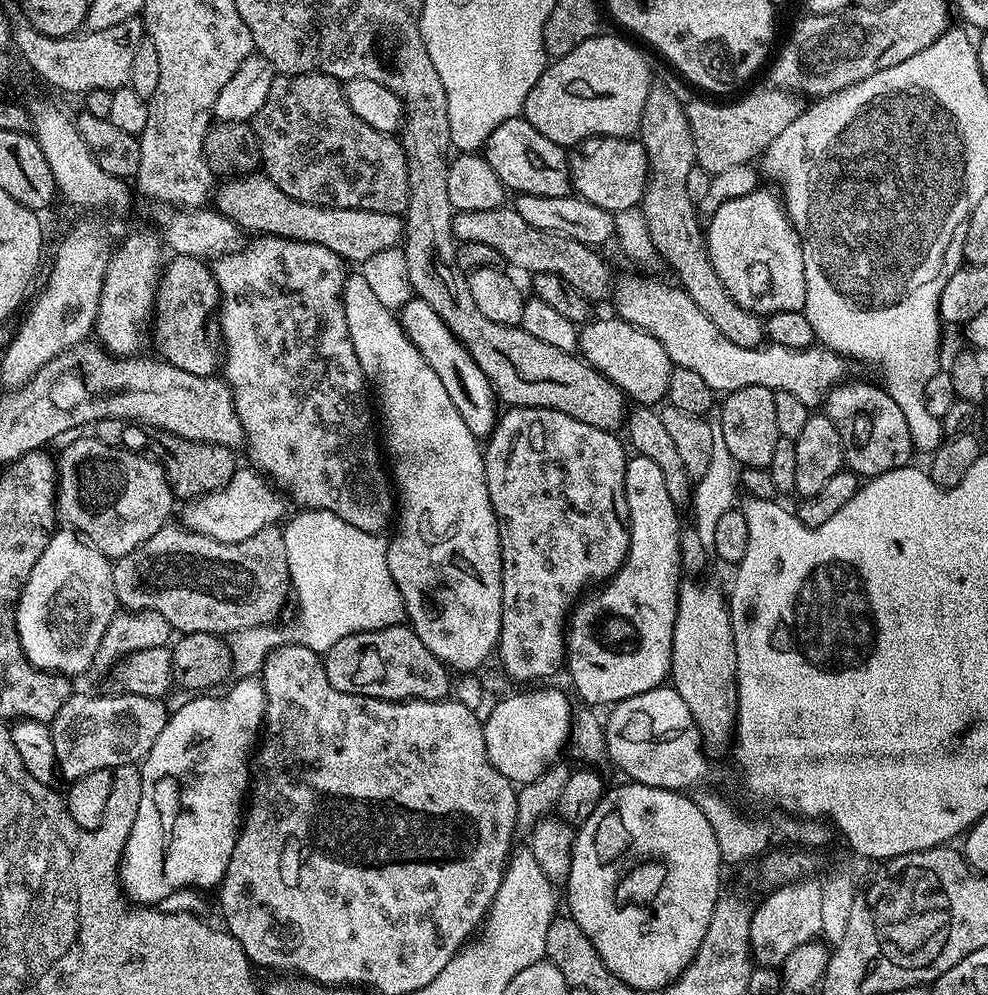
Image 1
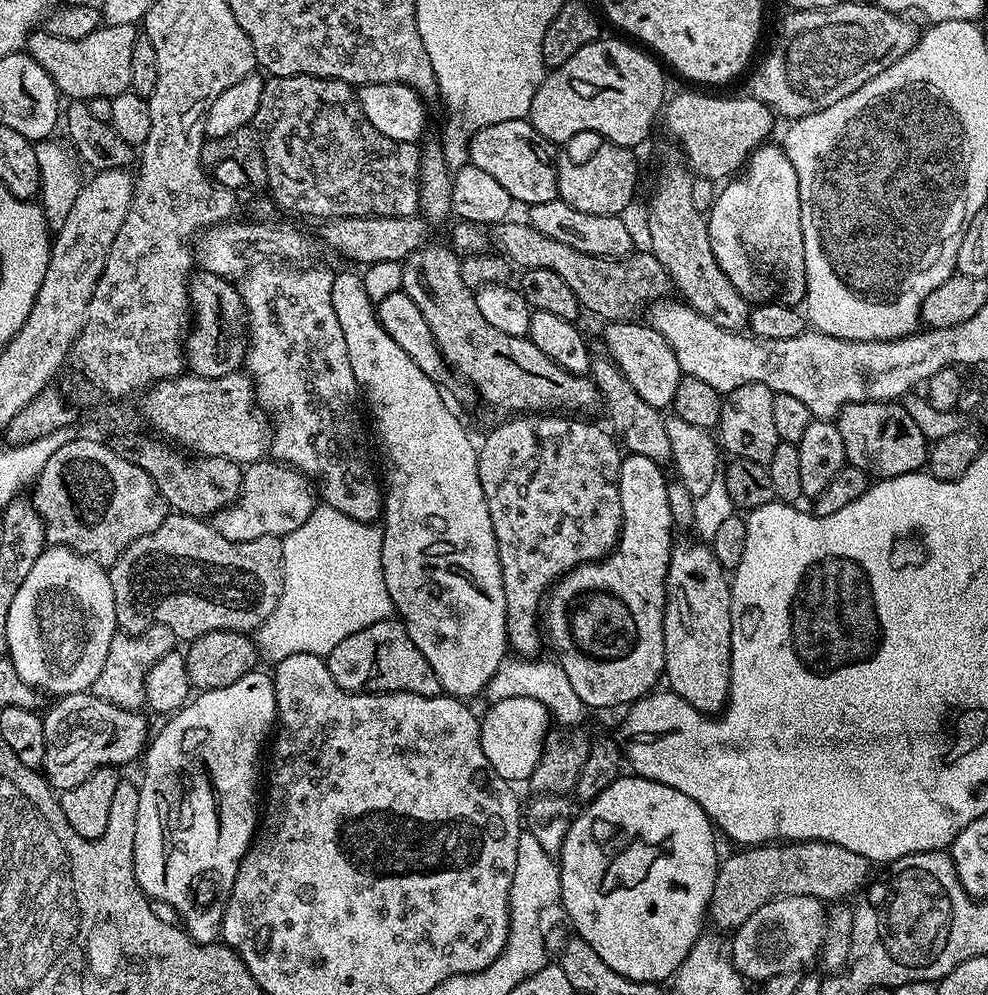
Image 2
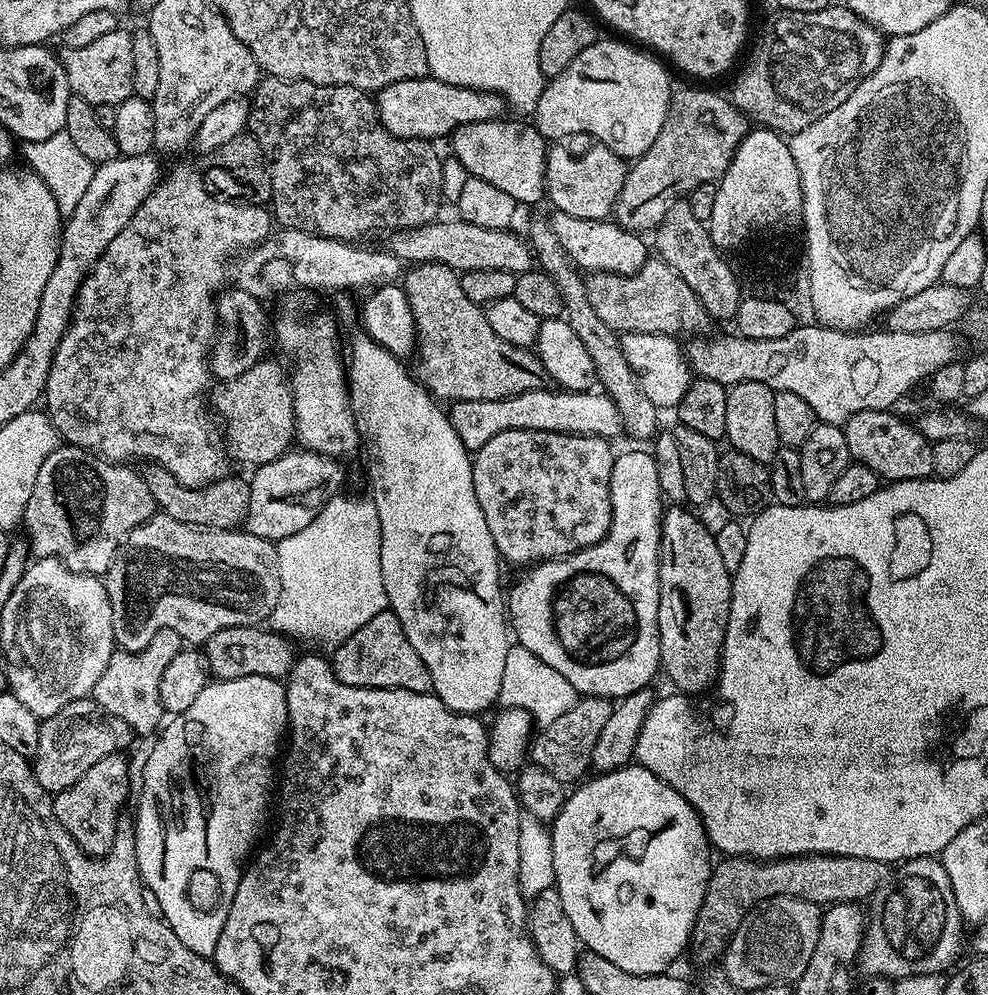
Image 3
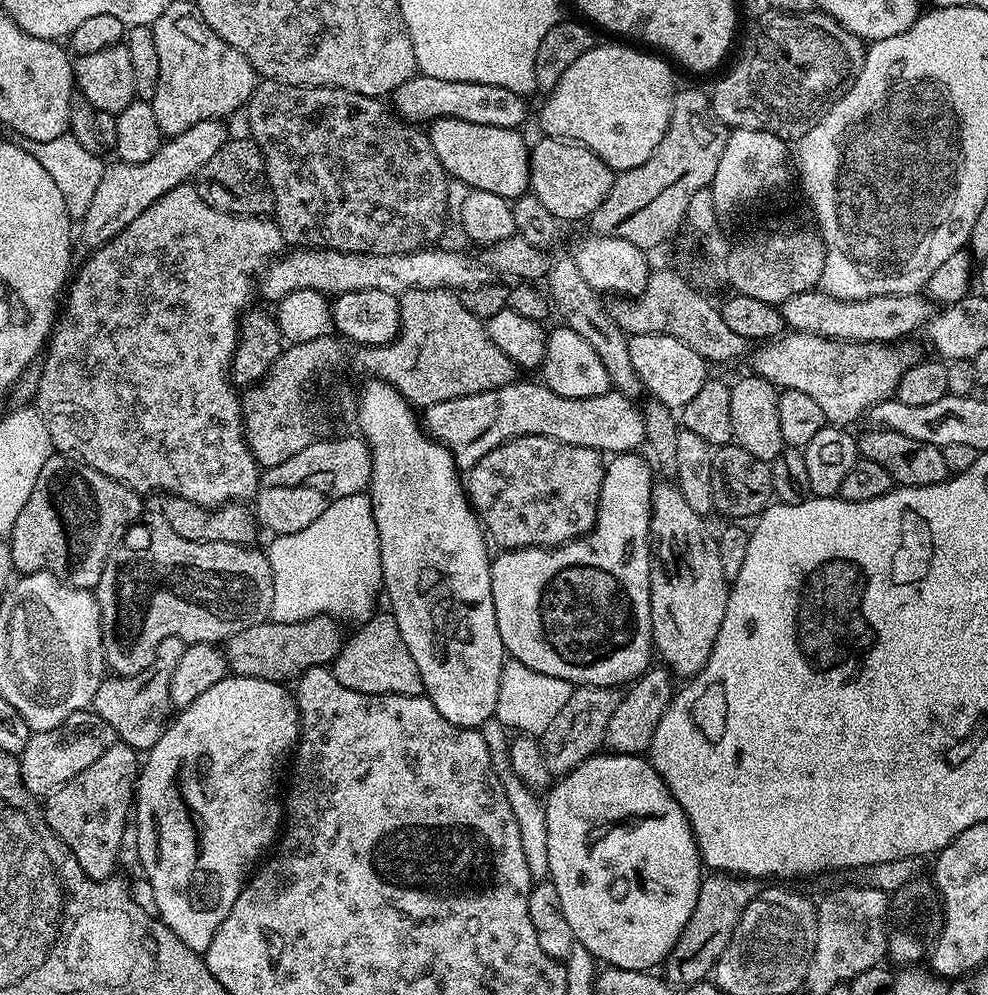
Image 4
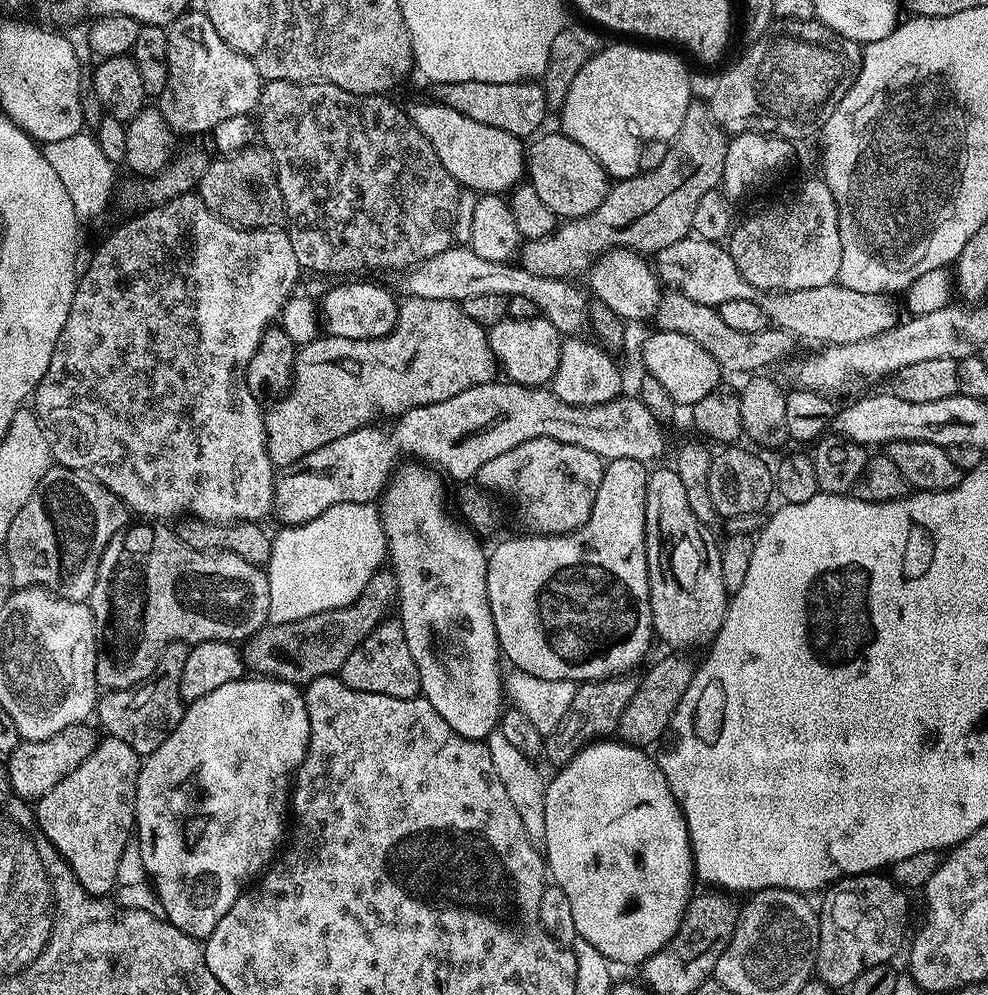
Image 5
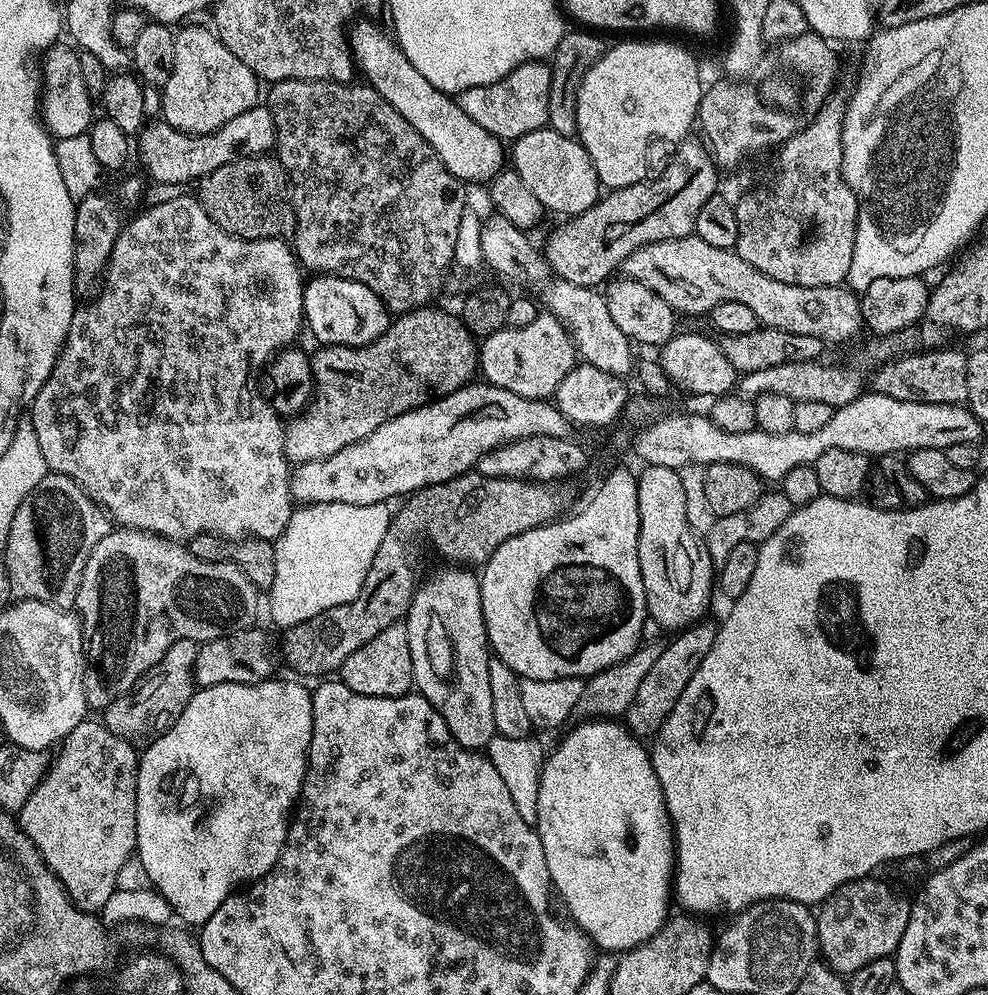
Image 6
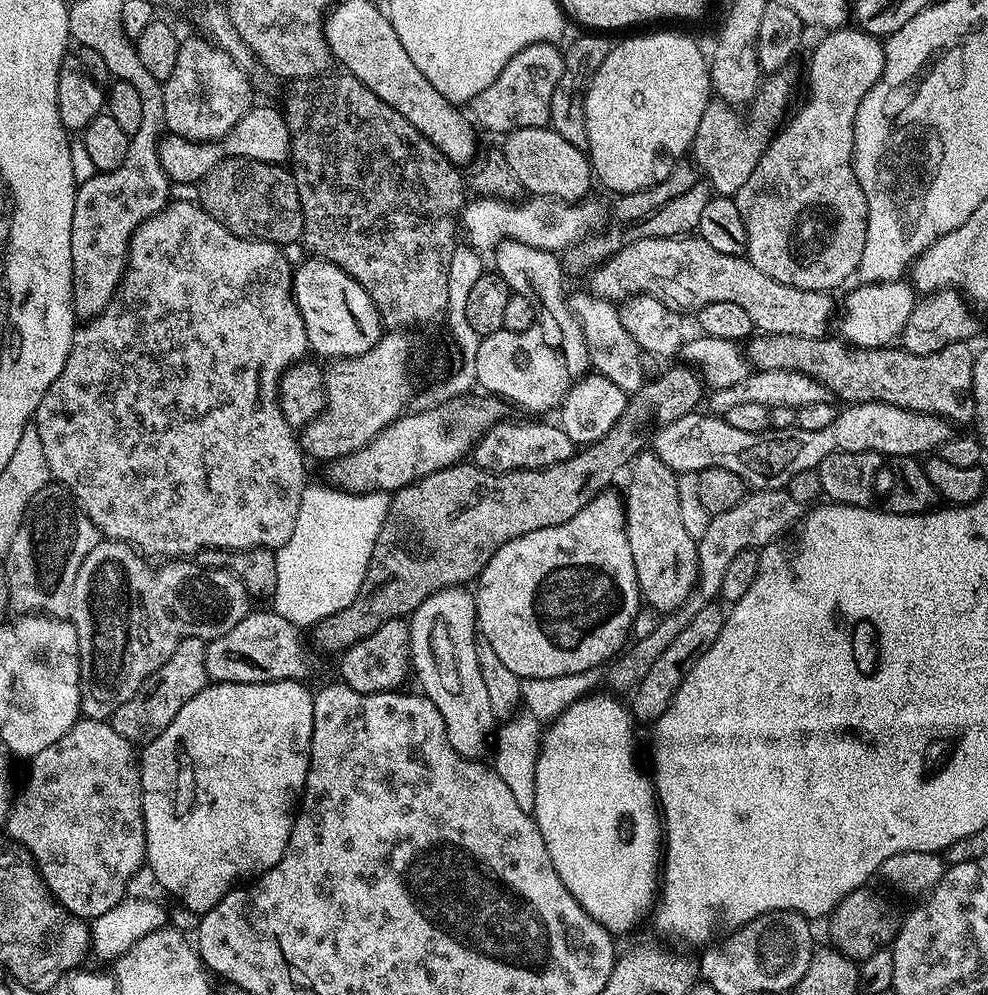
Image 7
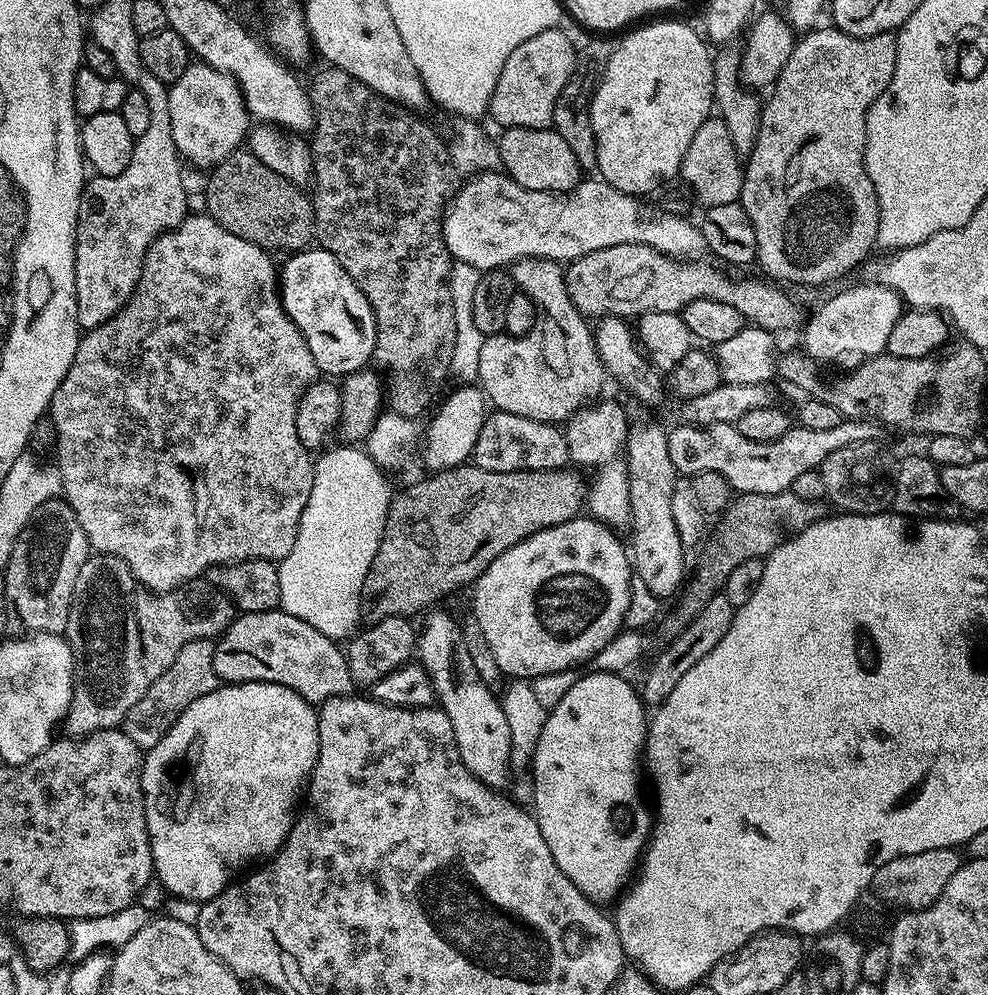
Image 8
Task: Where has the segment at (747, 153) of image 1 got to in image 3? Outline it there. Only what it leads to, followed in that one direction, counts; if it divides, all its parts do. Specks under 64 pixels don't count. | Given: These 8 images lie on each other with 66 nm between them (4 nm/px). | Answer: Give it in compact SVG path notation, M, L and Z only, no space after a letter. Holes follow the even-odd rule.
M700 86L704 88L680 88L677 87L673 91L670 98L670 106L666 110L666 122L662 122L662 130L658 130L658 138L654 138L650 150L646 150L646 154L642 154L637 160L631 161L628 173L626 174L626 182L622 182L622 194L618 194L616 199L616 207L614 209L615 223L622 225L626 230L637 234L648 234L660 227L661 222L666 218L666 214L670 210L670 206L675 204L677 200L687 197L689 192L693 192L698 186L703 184L710 184L719 181L720 177L724 175L724 171L730 166L730 162L734 158L736 148L743 142L744 137L750 131L750 121L744 113L738 111L732 105L731 99L727 95L719 96L716 92L711 92L708 86Z

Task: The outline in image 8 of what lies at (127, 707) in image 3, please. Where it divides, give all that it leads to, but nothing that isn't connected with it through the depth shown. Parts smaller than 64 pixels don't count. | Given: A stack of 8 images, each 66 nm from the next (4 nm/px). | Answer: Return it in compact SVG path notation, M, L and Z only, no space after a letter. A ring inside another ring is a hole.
M211 639L186 642L186 646L178 650L178 658L170 662L170 670L166 670L166 674L162 674L162 678L158 678L154 686L150 686L150 690L146 690L146 694L142 694L134 706L130 706L130 714L124 716L122 730L141 750L154 747L188 709L190 702L221 687L222 681L218 674L214 674L215 649L216 645Z

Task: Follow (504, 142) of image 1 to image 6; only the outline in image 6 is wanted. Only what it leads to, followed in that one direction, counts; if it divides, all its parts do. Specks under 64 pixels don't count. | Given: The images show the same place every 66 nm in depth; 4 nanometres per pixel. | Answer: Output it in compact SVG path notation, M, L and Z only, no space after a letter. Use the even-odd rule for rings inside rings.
M357 19L346 32L359 75L361 72L365 76L361 77L371 88L386 98L386 102L390 102L390 106L394 106L394 110L398 110L398 114L402 114L402 118L406 118L406 122L410 122L410 126L426 138L434 154L438 154L442 166L446 166L454 178L465 182L491 181L505 167L505 145L494 134L482 130L482 126L478 126L478 122L474 122L474 118L470 118L470 114L466 114L466 110L462 110L449 93L430 86L430 82L414 70L395 39L389 33L387 36L372 20L375 19Z

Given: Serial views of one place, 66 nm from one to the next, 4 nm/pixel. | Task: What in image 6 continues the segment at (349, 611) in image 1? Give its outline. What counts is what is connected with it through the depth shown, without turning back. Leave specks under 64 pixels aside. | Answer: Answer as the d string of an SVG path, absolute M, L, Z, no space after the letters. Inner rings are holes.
M326 502L325 504L306 504L297 507L293 511L290 522L286 526L286 530L274 541L276 549L276 557L274 558L274 582L270 591L267 593L268 604L272 607L272 620L276 624L280 624L281 629L294 626L303 620L314 618L318 614L322 614L322 610L330 610L334 606L342 606L346 602L350 602L358 594L358 590L362 590L362 582L366 578L366 574L370 570L370 566L374 562L374 554L378 554L378 546L382 546L385 536L389 535L390 525L393 523L394 516L390 511L389 505L371 504L370 506L350 506L346 502Z

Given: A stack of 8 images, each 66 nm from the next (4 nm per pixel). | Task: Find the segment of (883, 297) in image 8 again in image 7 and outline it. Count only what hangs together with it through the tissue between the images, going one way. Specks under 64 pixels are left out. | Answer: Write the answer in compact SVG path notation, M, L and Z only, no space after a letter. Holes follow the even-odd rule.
M907 279L882 280L878 284L861 283L860 288L856 288L844 300L844 309L839 309L838 320L840 316L840 332L849 345L857 348L887 348L899 337L901 330L906 326L906 318L914 310L918 296L911 283Z

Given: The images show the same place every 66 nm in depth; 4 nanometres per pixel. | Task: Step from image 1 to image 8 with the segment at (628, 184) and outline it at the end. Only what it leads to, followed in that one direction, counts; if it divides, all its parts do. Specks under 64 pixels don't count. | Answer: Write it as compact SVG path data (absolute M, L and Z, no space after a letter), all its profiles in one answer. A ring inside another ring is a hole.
M505 128L499 133L498 143L503 171L526 190L568 192L582 179L578 158L552 128Z

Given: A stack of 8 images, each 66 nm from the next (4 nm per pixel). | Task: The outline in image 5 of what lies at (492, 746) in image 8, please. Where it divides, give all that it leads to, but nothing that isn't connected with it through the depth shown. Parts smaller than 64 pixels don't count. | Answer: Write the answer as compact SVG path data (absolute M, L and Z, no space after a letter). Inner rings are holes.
M403 465L393 475L380 500L381 520L388 544L386 554L398 585L398 619L412 645L421 695L456 733L471 740L485 741L499 725L500 702L504 700L502 672L500 674L502 653L486 594L488 556L467 527L462 528L448 517L441 475L425 465L409 465Z

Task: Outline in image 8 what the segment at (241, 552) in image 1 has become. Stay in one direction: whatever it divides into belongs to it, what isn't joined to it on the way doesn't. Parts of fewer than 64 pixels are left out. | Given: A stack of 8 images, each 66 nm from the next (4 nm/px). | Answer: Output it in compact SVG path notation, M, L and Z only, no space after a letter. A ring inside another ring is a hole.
M89 555L82 570L78 570L68 615L66 639L72 648L72 657L76 659L76 681L68 715L62 721L63 731L68 731L65 733L69 737L79 738L107 728L120 728L124 716L130 714L130 706L134 706L134 702L170 670L170 662L178 658L178 650L182 650L186 642L219 637L233 619L232 599L207 579L190 580L173 592L149 592L136 582L130 566L126 566L122 558Z

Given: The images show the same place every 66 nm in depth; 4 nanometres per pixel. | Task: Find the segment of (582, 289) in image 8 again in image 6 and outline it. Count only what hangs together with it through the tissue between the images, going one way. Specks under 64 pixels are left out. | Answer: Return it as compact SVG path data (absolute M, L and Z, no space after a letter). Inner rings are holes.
M695 234L677 240L654 242L634 250L625 258L622 272L627 279L637 280L650 286L650 290L657 292L673 310L680 314L683 312L689 312L692 316L698 315L699 312L708 314L714 306L718 306L718 302L742 302L742 306L750 306L750 310L754 310L754 314L765 328L786 330L790 334L806 334L829 345L840 344L843 340L850 339L862 328L860 301L855 291L834 284L807 288L778 282L762 274L762 270L754 270L754 266L750 266L750 262L742 259L733 249L710 246L710 242L702 242L702 238Z

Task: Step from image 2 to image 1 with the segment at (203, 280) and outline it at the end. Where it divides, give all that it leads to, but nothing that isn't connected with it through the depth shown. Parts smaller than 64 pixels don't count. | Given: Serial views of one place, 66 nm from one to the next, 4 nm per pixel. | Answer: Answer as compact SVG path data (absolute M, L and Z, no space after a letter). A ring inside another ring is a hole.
M173 255L165 263L160 273L160 285L156 288L154 325L156 348L161 352L157 353L167 363L178 366L178 370L186 370L186 374L217 375L222 356L217 341L216 344L212 341L208 323L211 320L213 323L219 303L220 291L211 267L198 256Z

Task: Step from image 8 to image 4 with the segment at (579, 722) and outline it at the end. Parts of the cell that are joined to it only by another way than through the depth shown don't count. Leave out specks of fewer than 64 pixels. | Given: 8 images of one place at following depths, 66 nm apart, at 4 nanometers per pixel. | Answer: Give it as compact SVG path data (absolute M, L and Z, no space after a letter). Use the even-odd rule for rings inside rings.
M597 754L584 760L573 772L565 772L547 789L546 803L546 854L548 855L548 876L556 887L556 896L560 899L560 912L564 915L564 924L572 931L576 944L595 957L601 965L646 972L656 970L668 959L672 948L678 942L690 914L694 914L694 906L698 902L698 890L702 879L702 861L696 845L696 836L692 832L690 822L678 806L674 794L662 782L662 778L654 770L652 761L639 756L617 756L615 754Z

